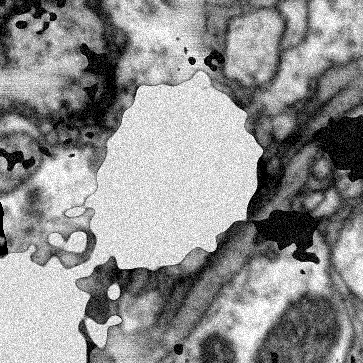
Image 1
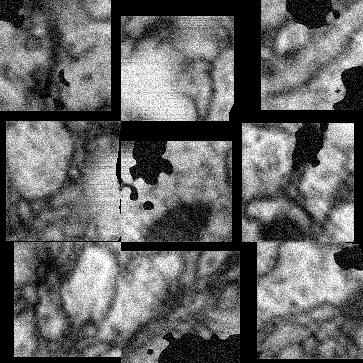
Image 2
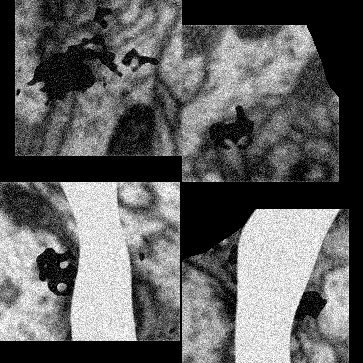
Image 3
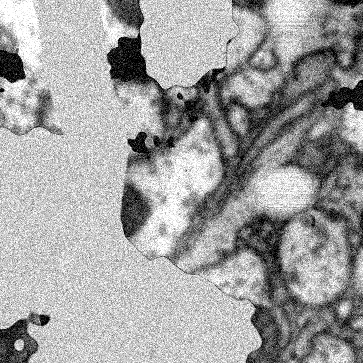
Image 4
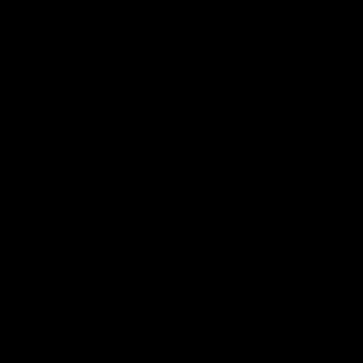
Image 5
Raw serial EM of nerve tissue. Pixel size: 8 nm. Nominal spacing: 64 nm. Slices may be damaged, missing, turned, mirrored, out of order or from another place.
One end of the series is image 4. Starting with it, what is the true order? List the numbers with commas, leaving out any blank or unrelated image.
4, 1, 3, 2

